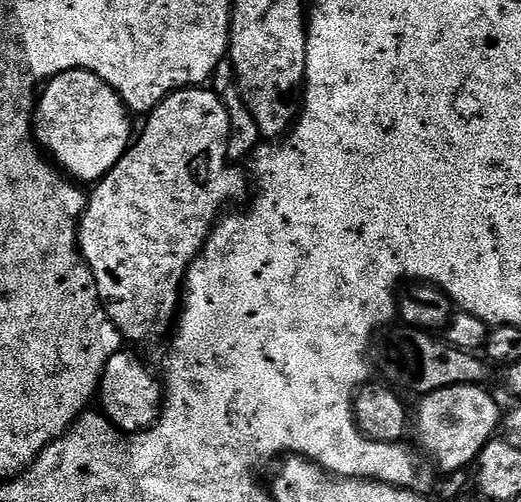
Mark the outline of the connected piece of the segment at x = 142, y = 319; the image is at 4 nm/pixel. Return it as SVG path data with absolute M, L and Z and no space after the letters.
M187 86L166 96L145 117L146 125L141 125L136 139L131 143L130 149L116 162L116 166L103 180L93 185L86 201L86 209L82 215L82 221L78 223L78 251L86 259L86 265L92 270L98 296L102 300L102 308L108 314L108 318L116 325L118 332L127 341L134 344L146 344L157 336L162 336L171 331L176 317L180 312L182 293L186 282L186 271L197 257L202 247L206 245L206 239L214 231L214 225L223 215L225 206L229 200L238 200L246 192L246 180L238 168L230 165L230 112L226 104L214 92L209 92L206 86Z

